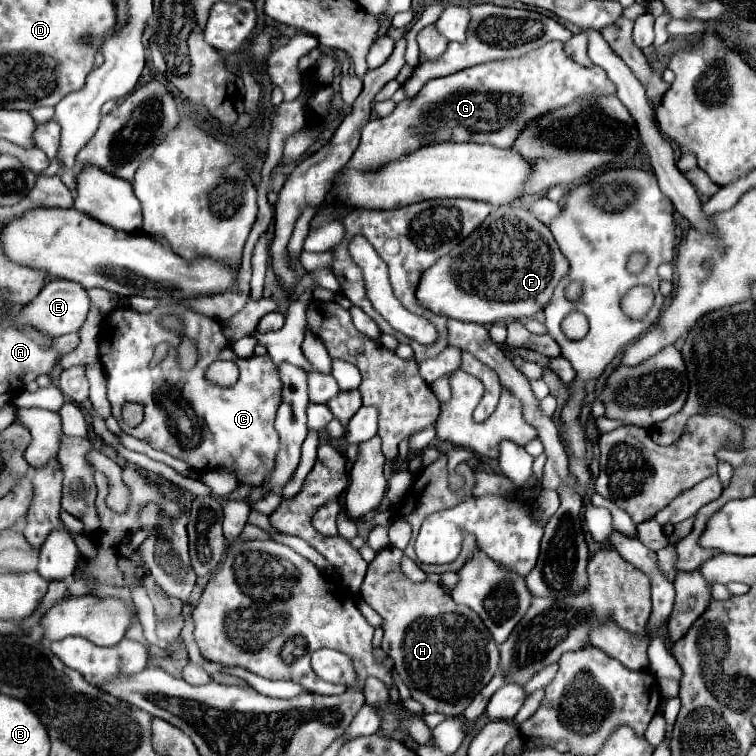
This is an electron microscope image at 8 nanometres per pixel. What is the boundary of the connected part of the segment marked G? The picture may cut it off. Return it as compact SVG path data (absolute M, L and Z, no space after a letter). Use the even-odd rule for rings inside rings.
M551 42L545 44L543 48L537 48L535 52L529 52L527 56L519 56L517 60L497 60L489 64L479 64L451 76L429 80L417 96L401 100L389 116L371 118L369 124L363 126L361 144L355 150L353 158L347 162L347 168L357 172L373 172L389 162L401 160L403 156L423 146L439 142L477 142L477 144L493 144L499 148L511 148L521 130L529 122L543 116L543 112L553 112L555 108L563 108L581 96L599 96L599 94L601 96L615 94L615 84L607 80L605 72L599 66L585 68L581 64L575 64L575 60L571 60L565 54L561 42Z

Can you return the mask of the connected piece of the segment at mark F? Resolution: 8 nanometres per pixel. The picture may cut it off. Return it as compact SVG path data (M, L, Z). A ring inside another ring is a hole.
M505 204L493 208L487 220L465 242L423 274L417 298L431 312L453 320L491 320L477 324L523 320L533 318L549 304L555 286L567 272L567 258L559 252L551 230L535 220L529 210Z

